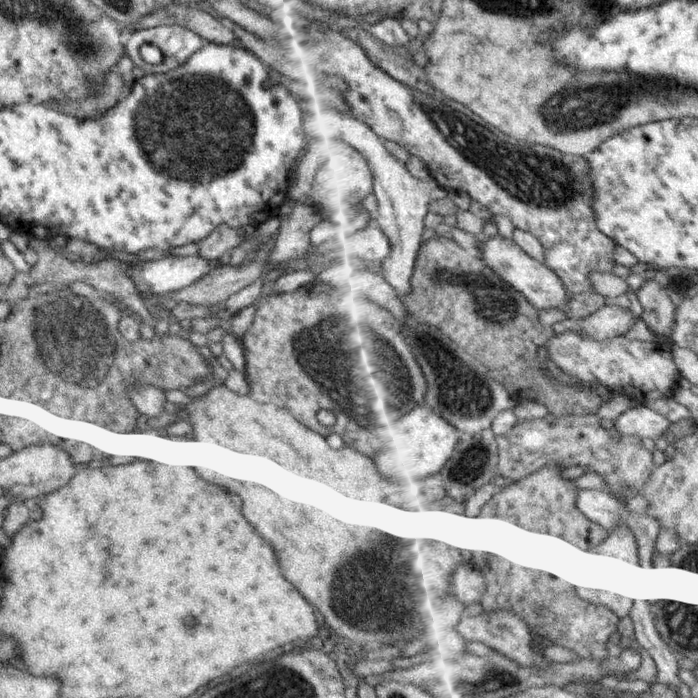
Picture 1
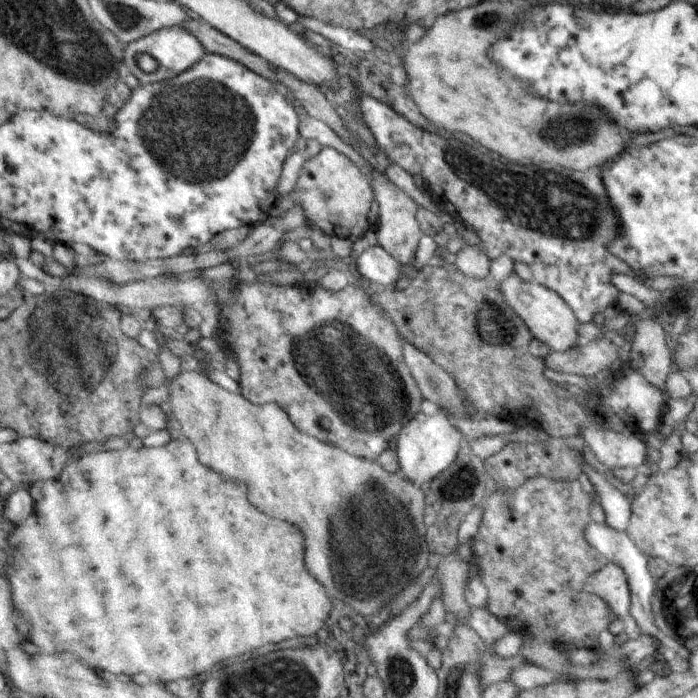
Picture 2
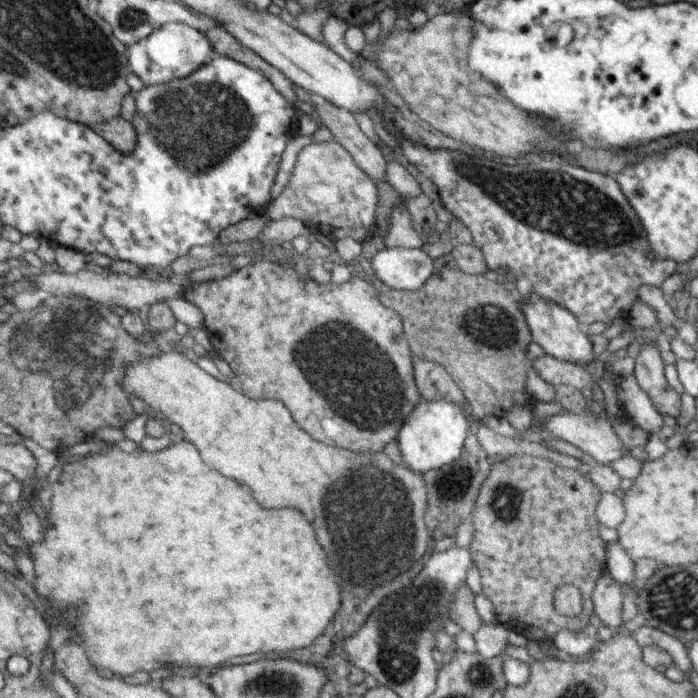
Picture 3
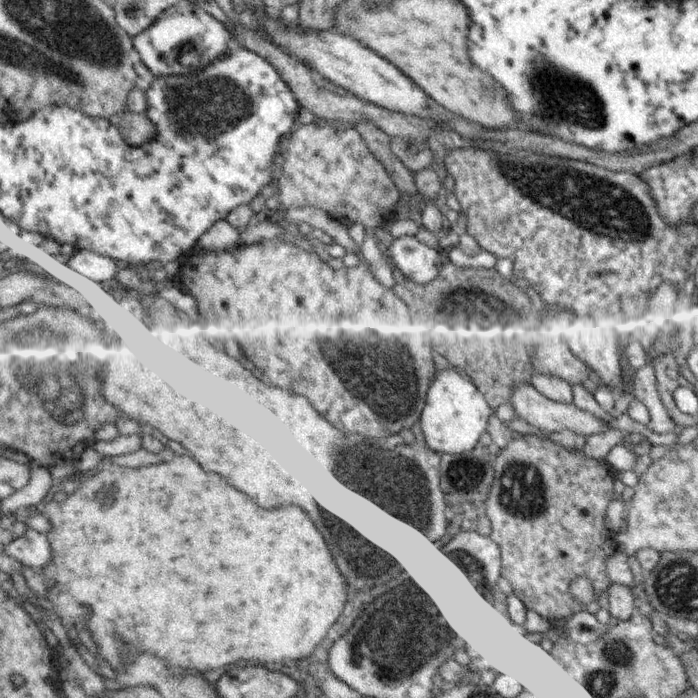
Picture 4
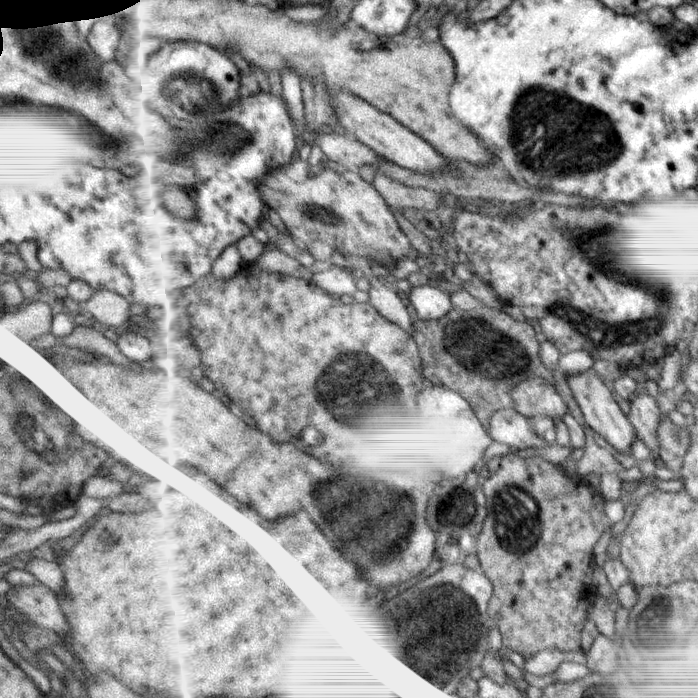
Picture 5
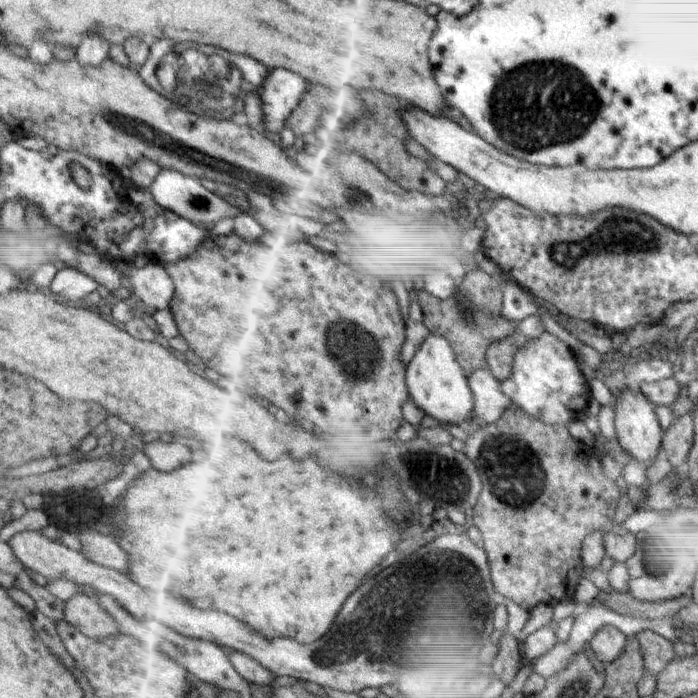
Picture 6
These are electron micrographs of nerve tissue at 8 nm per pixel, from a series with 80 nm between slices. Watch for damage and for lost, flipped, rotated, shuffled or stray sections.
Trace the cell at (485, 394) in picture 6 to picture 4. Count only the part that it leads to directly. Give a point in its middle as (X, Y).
(532, 407)

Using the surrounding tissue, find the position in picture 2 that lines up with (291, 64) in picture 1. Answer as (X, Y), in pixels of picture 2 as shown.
(282, 73)

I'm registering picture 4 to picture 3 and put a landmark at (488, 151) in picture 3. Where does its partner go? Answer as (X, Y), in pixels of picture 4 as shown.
(496, 134)

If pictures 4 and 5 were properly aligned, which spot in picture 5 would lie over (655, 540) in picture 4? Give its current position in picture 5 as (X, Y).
(641, 581)

